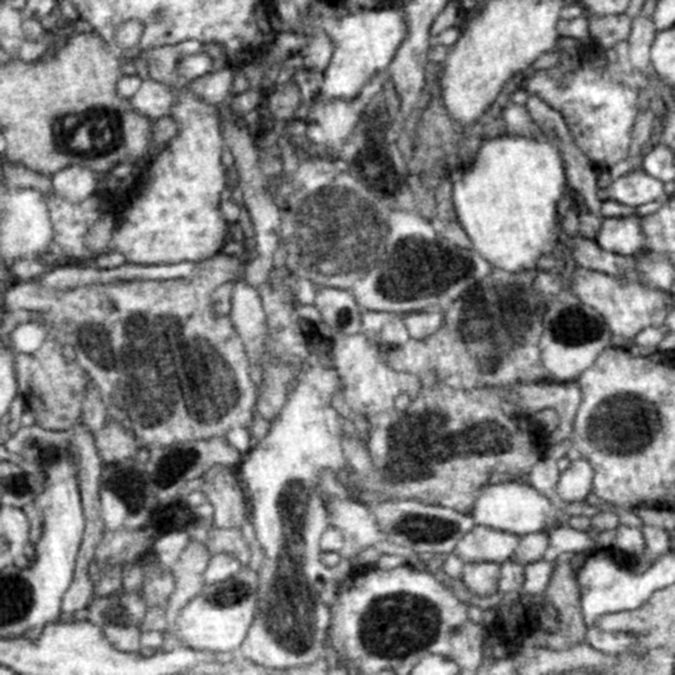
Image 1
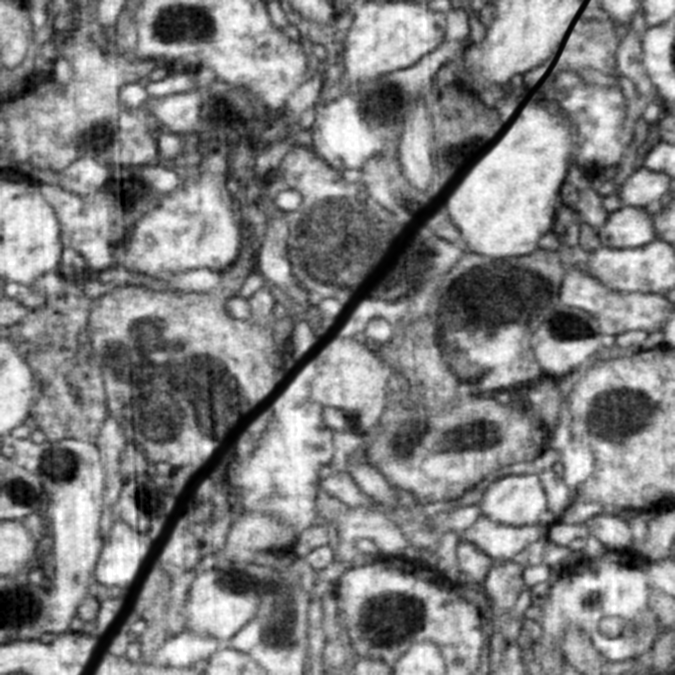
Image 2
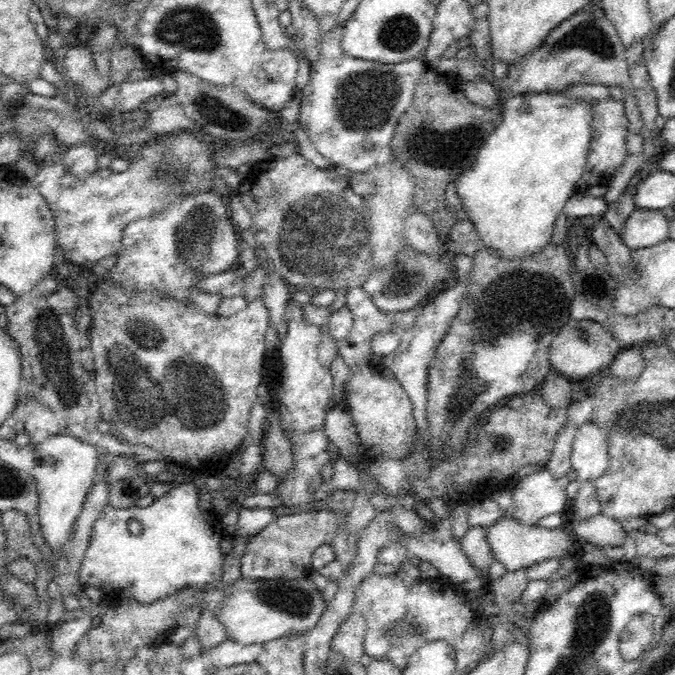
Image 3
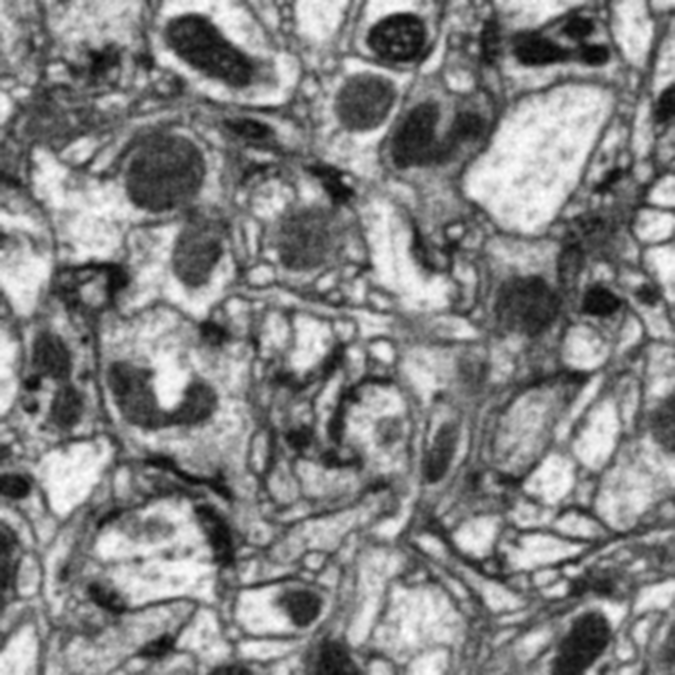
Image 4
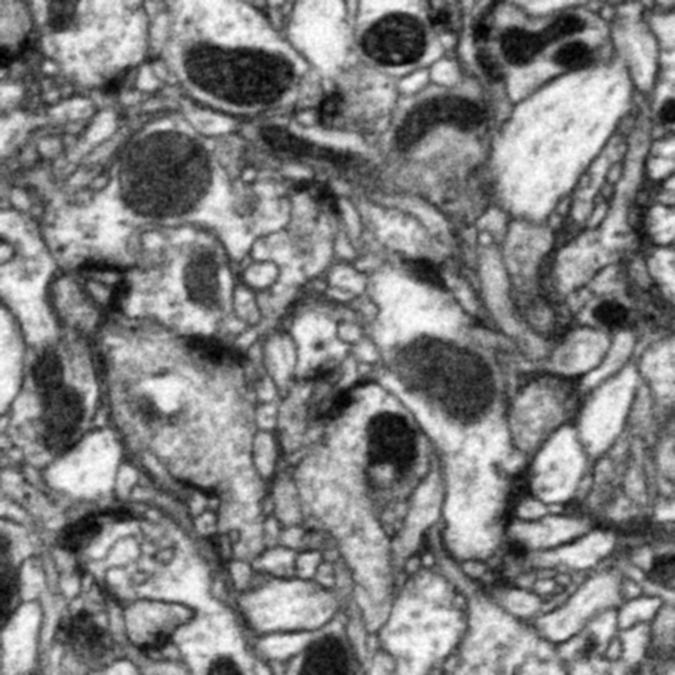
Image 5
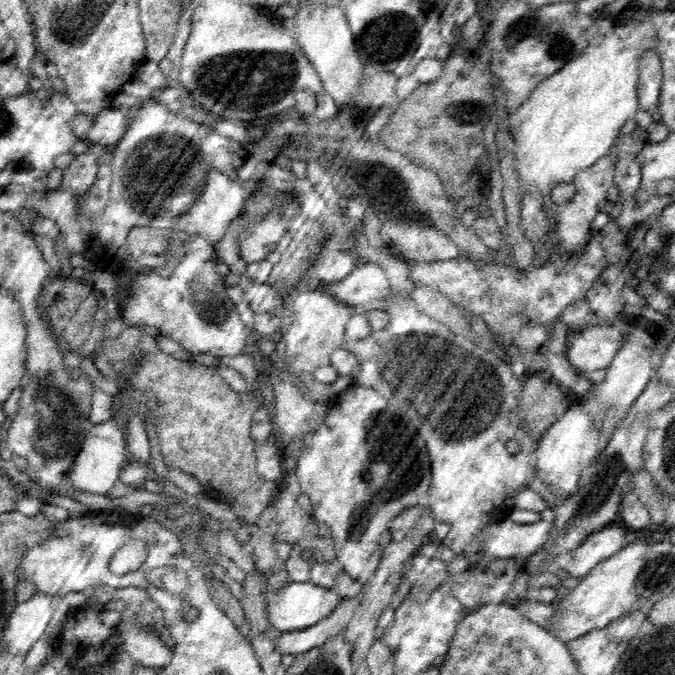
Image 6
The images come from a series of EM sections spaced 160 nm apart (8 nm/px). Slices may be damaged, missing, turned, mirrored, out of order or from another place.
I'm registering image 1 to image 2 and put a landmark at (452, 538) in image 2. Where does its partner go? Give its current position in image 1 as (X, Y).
(461, 544)

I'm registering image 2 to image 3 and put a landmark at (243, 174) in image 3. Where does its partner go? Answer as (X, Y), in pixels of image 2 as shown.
(252, 180)

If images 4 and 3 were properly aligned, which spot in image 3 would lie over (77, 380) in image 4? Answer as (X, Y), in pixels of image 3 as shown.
(77, 380)

